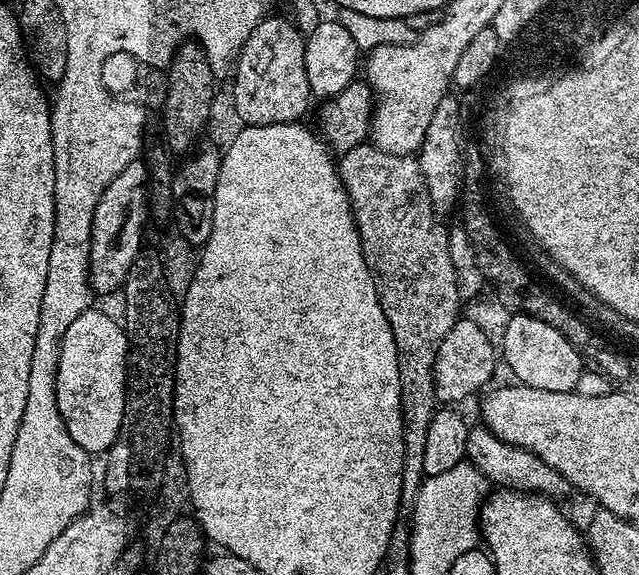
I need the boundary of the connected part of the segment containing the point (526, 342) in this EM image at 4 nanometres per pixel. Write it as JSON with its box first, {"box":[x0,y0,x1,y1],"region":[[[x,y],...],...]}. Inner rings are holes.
{"box":[502,314,582,392],"region":[[[516,314],[504,328],[502,360],[508,363],[515,379],[521,384],[538,390],[571,392],[575,389],[582,371],[582,357],[575,346],[561,333],[538,318]]]}

